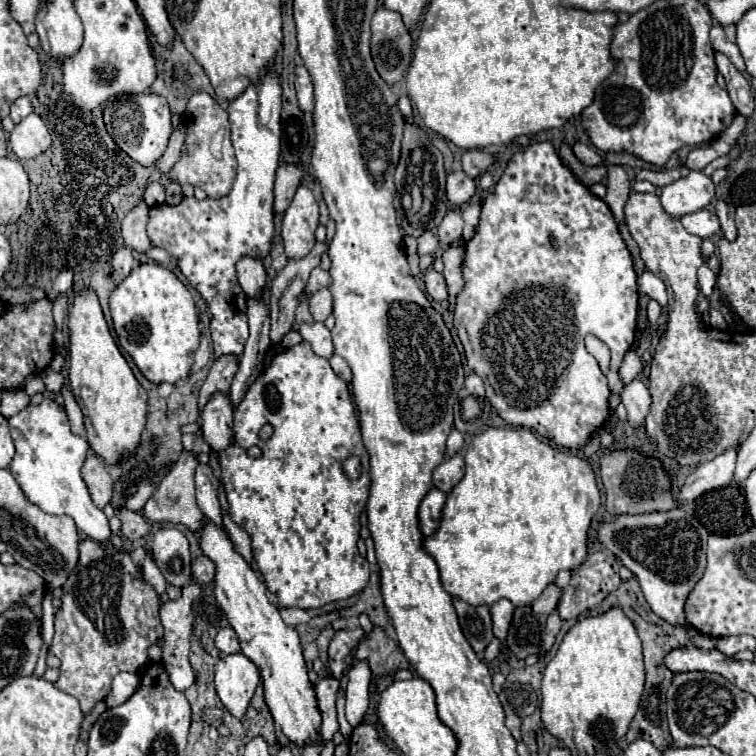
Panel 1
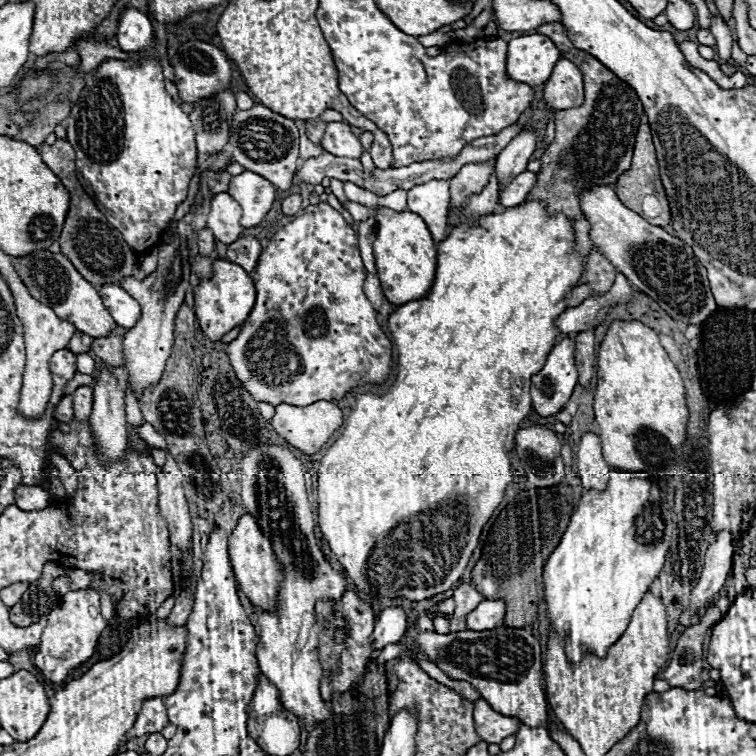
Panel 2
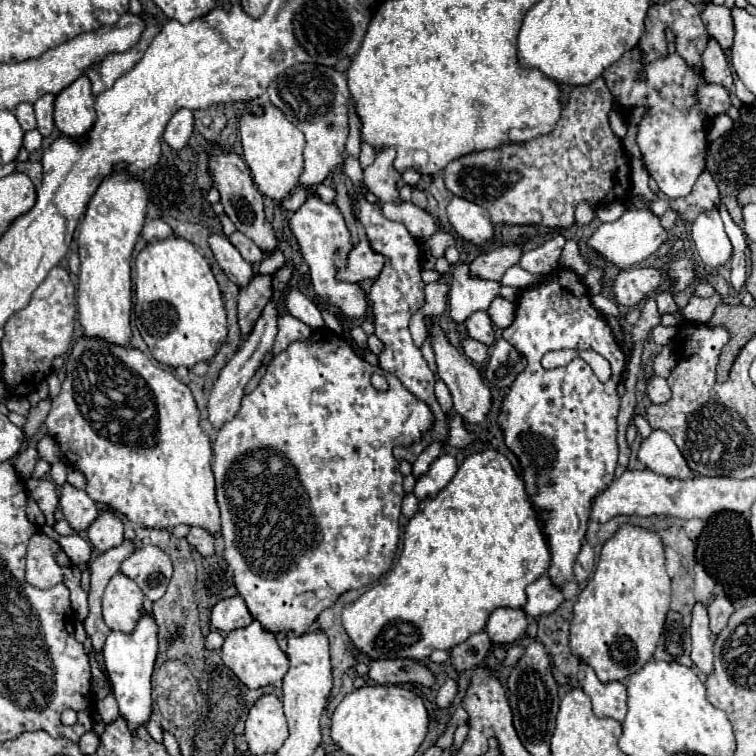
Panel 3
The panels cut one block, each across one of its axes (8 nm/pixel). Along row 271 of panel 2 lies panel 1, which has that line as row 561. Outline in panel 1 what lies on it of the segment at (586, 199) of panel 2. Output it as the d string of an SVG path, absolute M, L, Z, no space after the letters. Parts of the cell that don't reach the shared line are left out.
M674 508L670 512L652 512L640 516L616 516L612 522L594 520L598 542L612 552L622 566L626 566L640 582L646 602L652 612L670 624L686 626L684 620L684 600L690 588L700 580L706 566L706 540L708 530L688 514L684 508Z

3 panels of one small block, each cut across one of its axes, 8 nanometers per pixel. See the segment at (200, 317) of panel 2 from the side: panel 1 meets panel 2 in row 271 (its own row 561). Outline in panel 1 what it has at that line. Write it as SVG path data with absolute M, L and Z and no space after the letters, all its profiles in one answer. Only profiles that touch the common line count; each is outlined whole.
M206 522L200 532L200 548L216 564L216 602L226 612L230 626L238 634L242 654L248 656L260 668L264 700L270 708L274 724L298 748L320 744L322 714L318 710L316 692L310 682L306 662L302 658L298 632L292 626L284 624L284 620L278 614L278 608L272 602L268 602L266 586L258 582L254 570L234 550L224 528Z

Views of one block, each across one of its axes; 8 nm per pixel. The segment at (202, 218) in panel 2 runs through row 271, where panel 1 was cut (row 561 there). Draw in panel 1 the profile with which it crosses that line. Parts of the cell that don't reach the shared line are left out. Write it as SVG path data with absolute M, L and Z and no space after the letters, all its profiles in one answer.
M178 528L158 530L148 550L168 584L180 588L190 584L190 548L186 536Z

